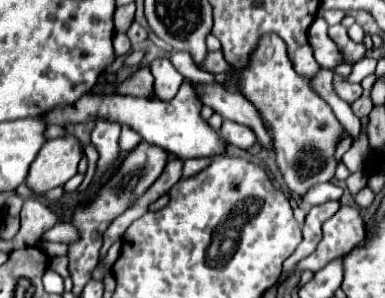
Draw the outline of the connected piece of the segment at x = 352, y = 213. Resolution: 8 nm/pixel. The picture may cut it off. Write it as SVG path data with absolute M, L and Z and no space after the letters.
M340 207L334 217L330 217L324 227L324 237L318 243L318 249L302 259L296 269L318 271L326 267L332 259L350 253L364 239L364 221L356 207Z

